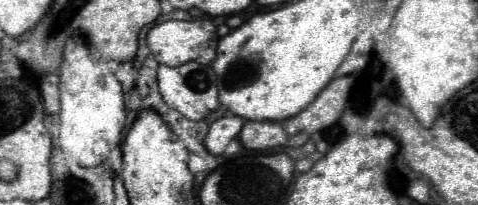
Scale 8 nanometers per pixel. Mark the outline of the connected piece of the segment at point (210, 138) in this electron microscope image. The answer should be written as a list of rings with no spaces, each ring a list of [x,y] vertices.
[[[227,114],[227,116],[215,120],[209,126],[209,134],[205,138],[205,148],[211,154],[223,154],[227,144],[239,136],[241,128],[243,128],[243,118],[239,118],[235,114]]]

